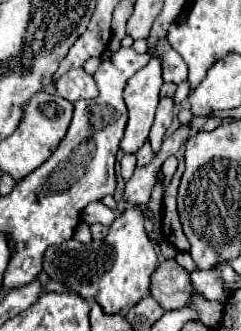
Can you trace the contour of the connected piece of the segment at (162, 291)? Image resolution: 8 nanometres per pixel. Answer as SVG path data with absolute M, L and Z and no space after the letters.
M166 259L152 275L150 295L162 305L162 309L174 311L188 303L192 293L192 281L186 269L174 259Z

